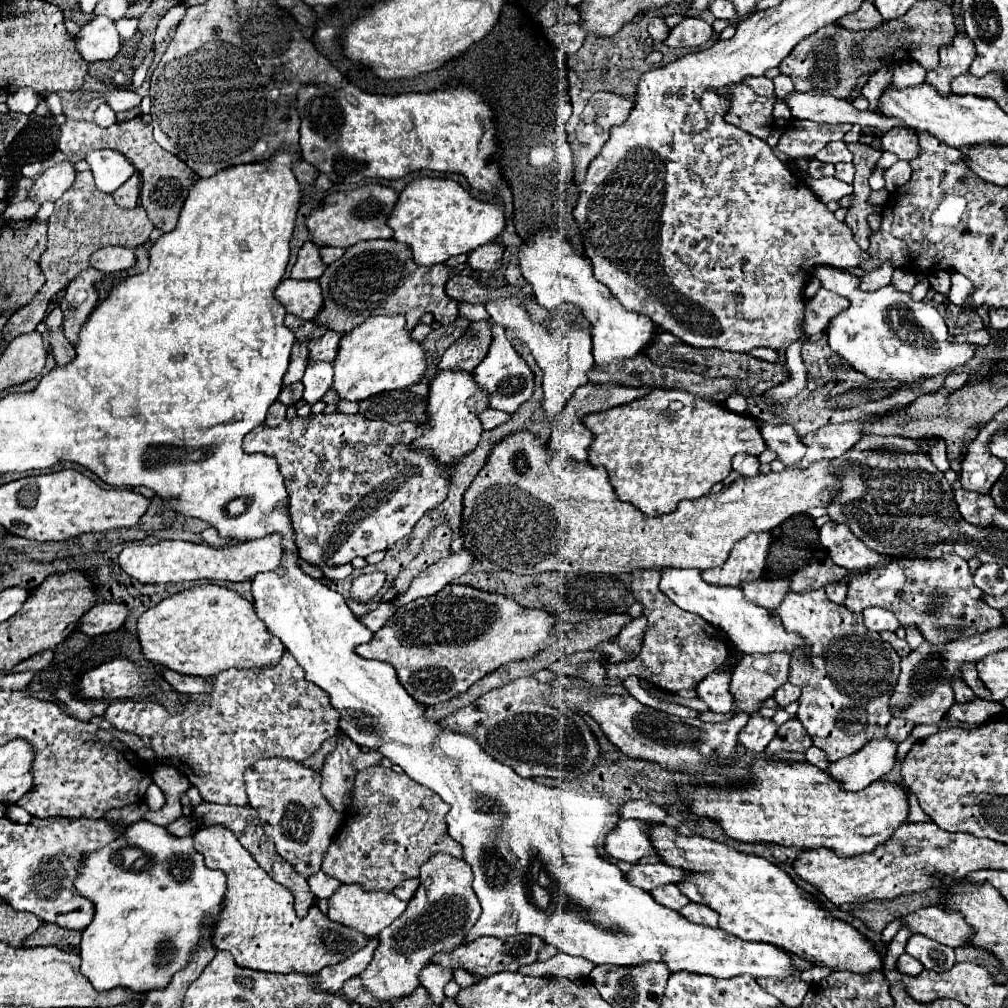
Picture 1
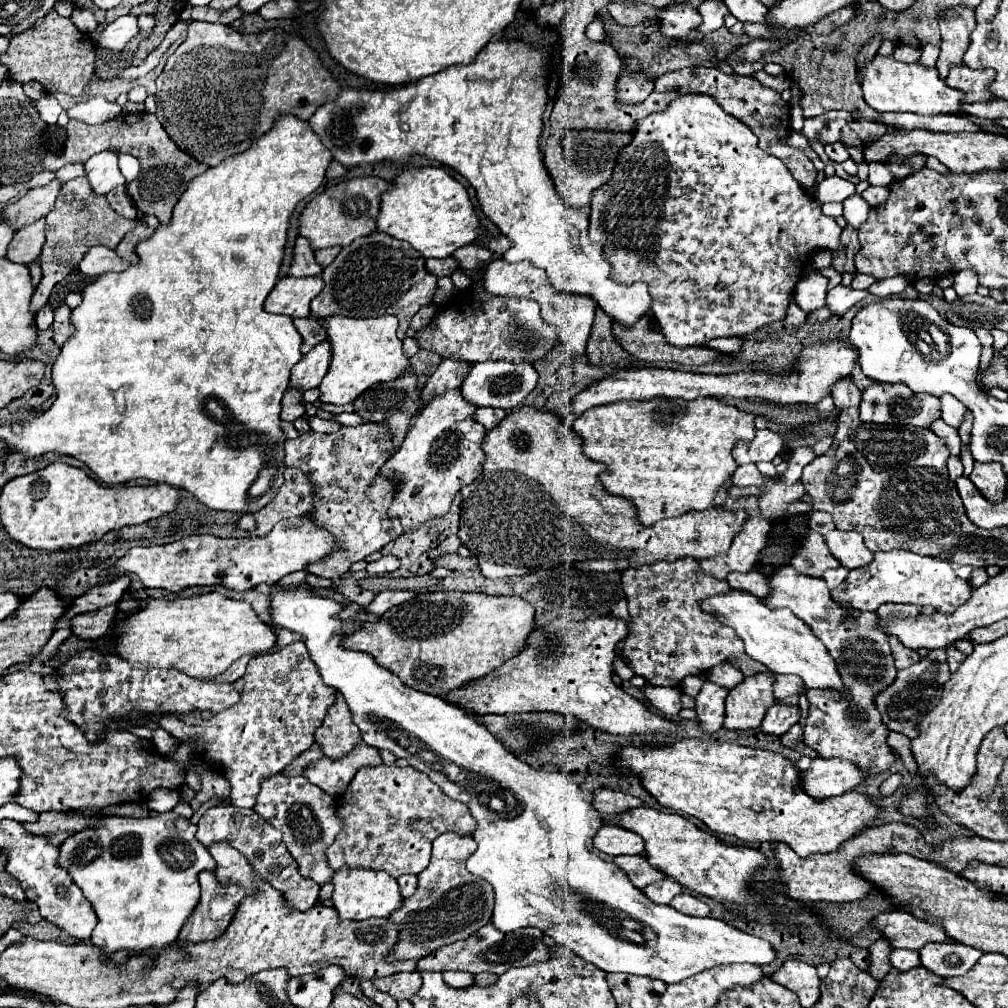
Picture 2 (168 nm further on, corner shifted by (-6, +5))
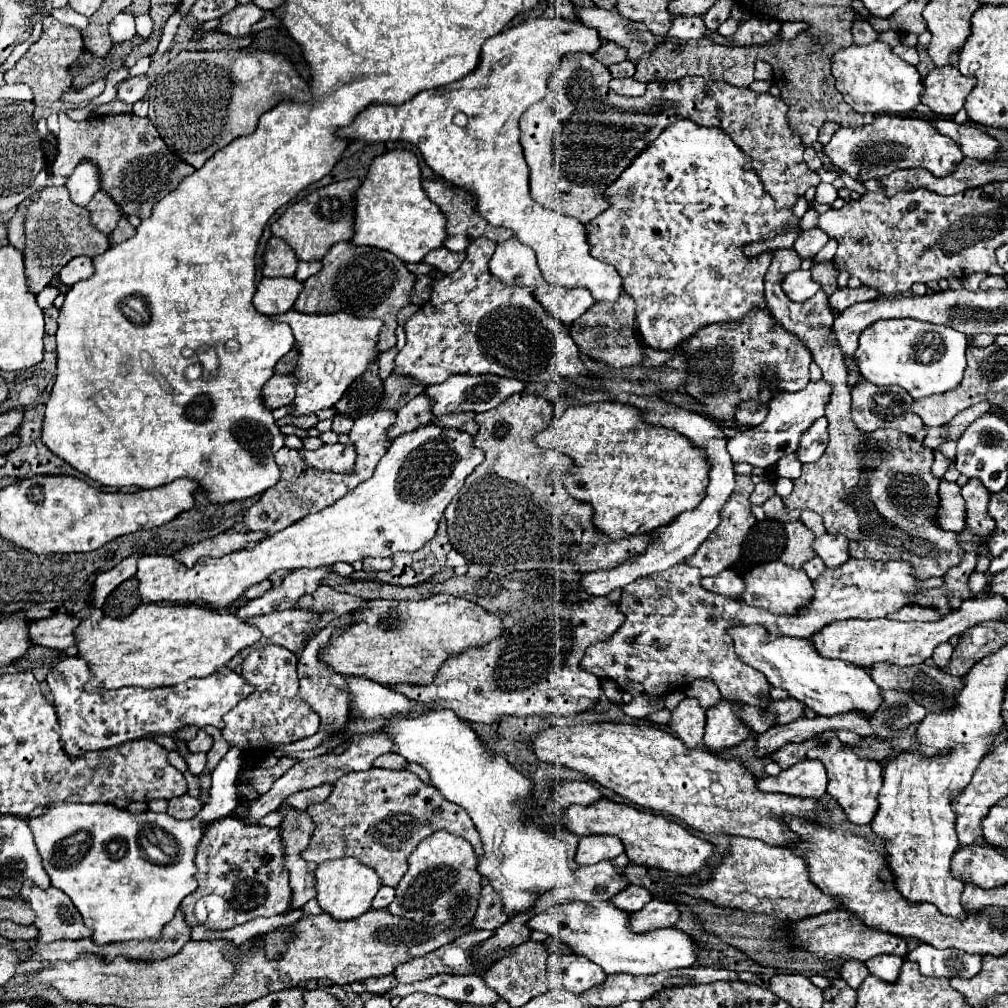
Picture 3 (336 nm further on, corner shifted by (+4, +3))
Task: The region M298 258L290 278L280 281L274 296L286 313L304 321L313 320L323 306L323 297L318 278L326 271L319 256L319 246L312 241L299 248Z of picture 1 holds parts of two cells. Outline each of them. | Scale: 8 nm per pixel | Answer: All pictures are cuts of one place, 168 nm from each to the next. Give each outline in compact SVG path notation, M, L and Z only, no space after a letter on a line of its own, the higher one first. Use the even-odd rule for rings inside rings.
M312 241L299 248L298 258L291 270L290 278L295 280L318 280L326 271L326 265L319 256L319 246Z
M318 280L280 281L274 296L282 304L286 313L298 316L304 321L313 320L323 306L323 297Z

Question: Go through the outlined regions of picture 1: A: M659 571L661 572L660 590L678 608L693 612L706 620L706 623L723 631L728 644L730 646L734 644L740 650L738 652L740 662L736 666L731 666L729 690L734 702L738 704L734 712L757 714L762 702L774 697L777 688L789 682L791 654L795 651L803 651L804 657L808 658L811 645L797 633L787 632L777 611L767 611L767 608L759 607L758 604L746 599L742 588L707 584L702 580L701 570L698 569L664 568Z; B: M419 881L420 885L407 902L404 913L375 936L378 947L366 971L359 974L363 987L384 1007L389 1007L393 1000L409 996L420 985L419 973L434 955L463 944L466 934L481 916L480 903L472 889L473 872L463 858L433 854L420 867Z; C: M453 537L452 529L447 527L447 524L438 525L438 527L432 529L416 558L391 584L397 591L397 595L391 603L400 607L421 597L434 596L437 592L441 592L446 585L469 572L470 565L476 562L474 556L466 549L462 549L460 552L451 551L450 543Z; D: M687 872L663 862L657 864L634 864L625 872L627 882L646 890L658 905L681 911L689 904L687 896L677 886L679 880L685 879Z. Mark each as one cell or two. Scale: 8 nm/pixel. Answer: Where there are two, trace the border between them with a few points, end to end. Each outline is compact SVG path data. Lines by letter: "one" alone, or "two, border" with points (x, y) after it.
A: two, border (790, 654), (785, 651), (774, 651), (740, 655)
B: one
C: two, border (451, 553), (446, 554), (424, 569), (404, 591), (397, 595)
D: two, border (676, 884), (665, 883), (657, 885), (649, 892)

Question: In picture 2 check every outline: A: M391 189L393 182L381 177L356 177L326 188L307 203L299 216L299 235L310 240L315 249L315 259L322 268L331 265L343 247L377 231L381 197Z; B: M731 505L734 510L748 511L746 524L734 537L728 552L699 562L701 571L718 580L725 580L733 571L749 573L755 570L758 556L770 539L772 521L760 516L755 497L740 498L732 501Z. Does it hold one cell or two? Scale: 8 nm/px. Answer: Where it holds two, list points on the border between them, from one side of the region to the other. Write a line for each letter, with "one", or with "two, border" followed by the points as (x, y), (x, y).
A: two, border (342, 248), (338, 245), (333, 245), (315, 250)
B: one

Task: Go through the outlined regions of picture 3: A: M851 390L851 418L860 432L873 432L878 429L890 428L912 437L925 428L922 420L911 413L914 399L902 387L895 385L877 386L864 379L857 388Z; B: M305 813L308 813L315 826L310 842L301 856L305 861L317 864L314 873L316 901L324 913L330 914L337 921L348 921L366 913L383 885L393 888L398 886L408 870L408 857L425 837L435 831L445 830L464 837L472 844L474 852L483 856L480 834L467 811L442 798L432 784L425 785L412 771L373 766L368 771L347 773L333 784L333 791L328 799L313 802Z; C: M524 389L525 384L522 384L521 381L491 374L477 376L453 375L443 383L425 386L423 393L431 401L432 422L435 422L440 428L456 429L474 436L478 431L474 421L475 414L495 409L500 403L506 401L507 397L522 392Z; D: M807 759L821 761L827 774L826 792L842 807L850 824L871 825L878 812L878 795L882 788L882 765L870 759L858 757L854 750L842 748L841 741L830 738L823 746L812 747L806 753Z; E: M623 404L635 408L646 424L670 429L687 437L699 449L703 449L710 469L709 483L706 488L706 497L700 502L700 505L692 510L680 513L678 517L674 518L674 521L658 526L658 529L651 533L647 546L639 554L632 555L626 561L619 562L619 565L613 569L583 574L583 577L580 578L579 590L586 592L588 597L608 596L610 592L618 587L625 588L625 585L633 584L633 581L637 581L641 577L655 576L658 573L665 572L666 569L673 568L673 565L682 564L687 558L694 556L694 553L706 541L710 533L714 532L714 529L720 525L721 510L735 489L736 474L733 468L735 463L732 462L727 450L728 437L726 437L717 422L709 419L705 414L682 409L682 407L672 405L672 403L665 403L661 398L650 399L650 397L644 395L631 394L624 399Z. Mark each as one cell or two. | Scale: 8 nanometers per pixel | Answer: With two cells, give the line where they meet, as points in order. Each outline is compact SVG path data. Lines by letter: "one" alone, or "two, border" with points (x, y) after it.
A: one
B: two, border (317, 864), (326, 859), (353, 857), (369, 866), (376, 873), (382, 885)
C: two, border (474, 414), (470, 411), (464, 411), (433, 417)
D: one
E: one

